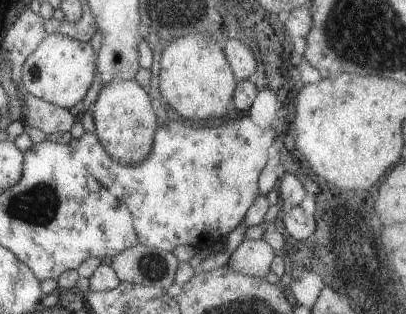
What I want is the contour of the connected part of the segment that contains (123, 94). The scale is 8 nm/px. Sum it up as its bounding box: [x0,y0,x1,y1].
[92,79,157,166]

